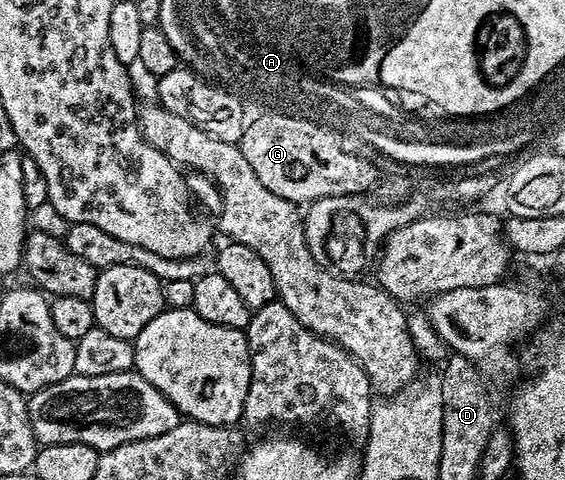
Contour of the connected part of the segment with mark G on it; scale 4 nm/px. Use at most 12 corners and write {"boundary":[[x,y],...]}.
{"boundary":[[263,113],[239,144],[298,205],[365,195],[376,165],[340,139]]}

